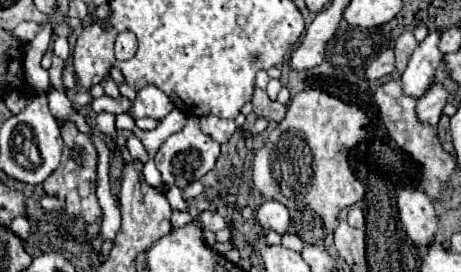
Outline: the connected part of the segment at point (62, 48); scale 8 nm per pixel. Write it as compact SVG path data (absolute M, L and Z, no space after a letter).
M57 36L54 42L53 52L56 56L67 60L71 55L71 48L66 37Z

